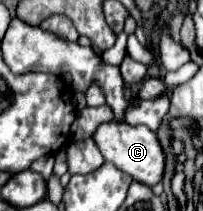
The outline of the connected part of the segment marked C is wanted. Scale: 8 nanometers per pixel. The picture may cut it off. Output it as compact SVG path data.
M106 122L100 124L98 130L92 136L102 152L102 156L112 162L120 172L130 174L136 182L142 182L146 186L154 186L162 180L164 176L164 166L166 166L166 156L164 150L158 142L156 132L152 132L146 126L130 126L130 124L118 124L118 122Z

